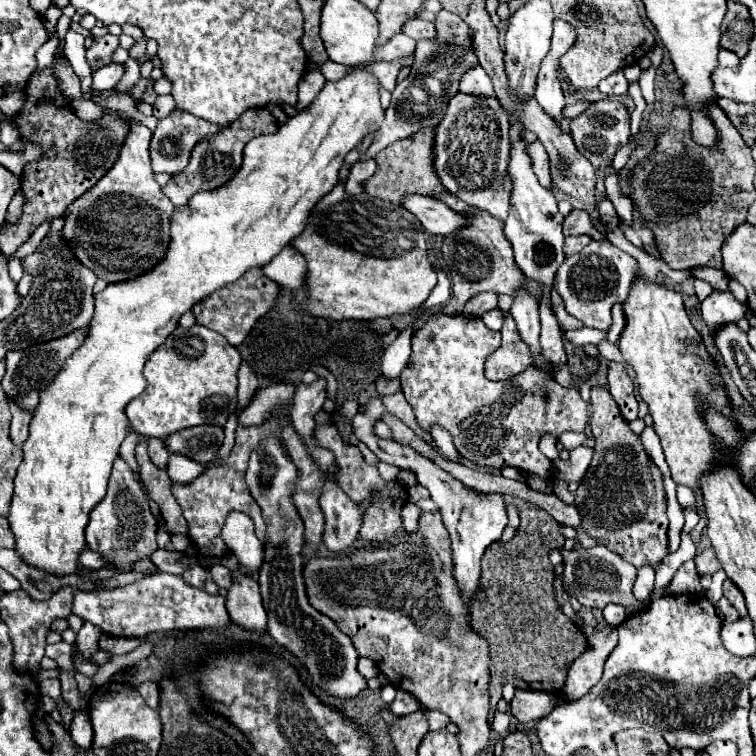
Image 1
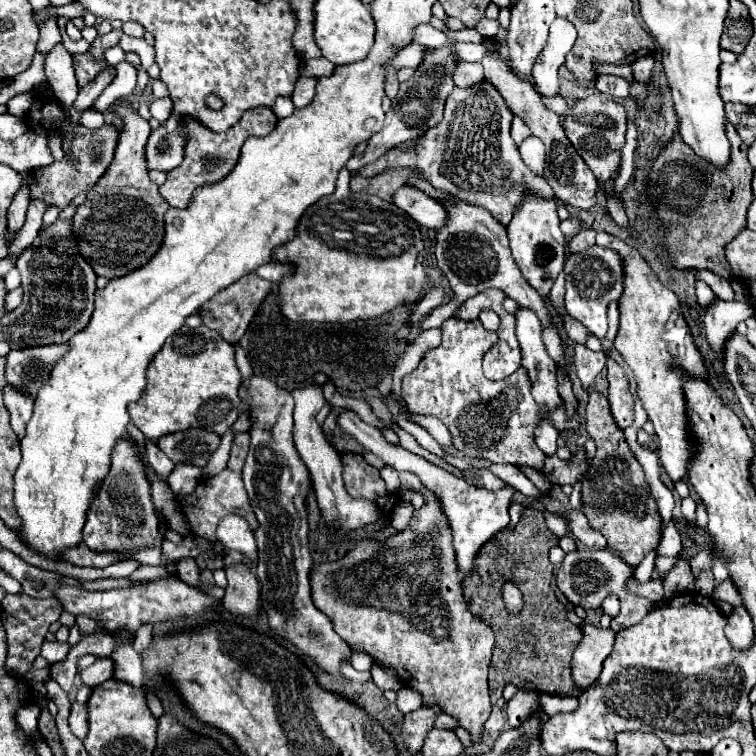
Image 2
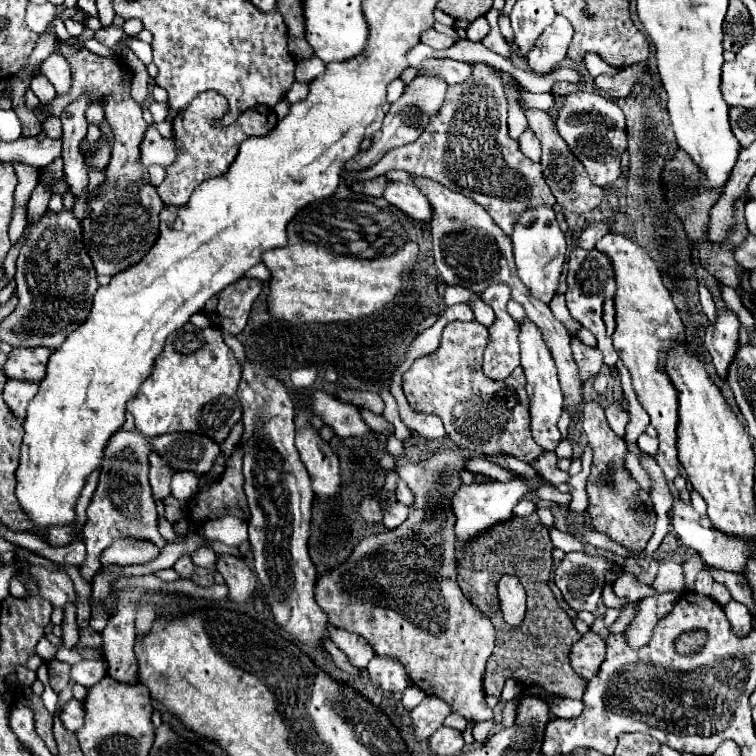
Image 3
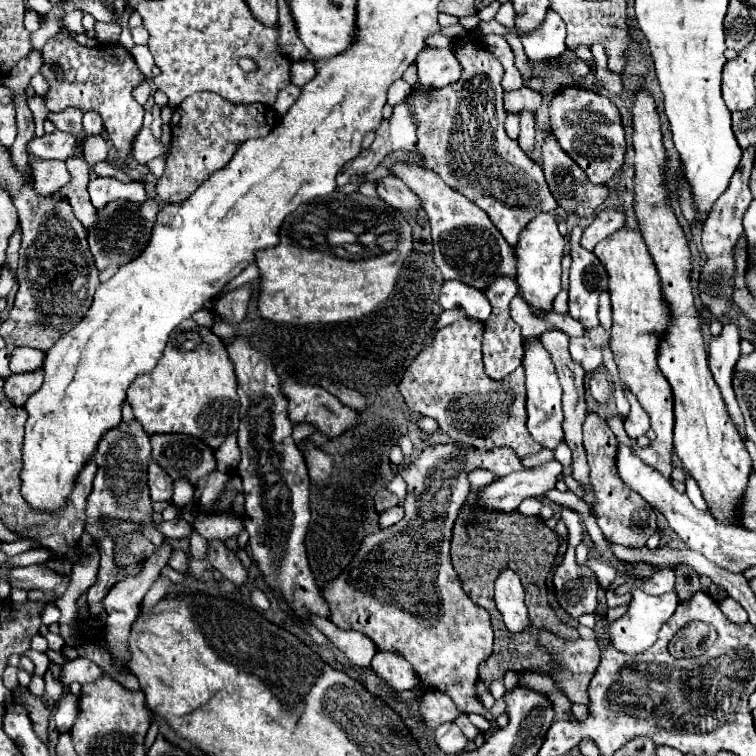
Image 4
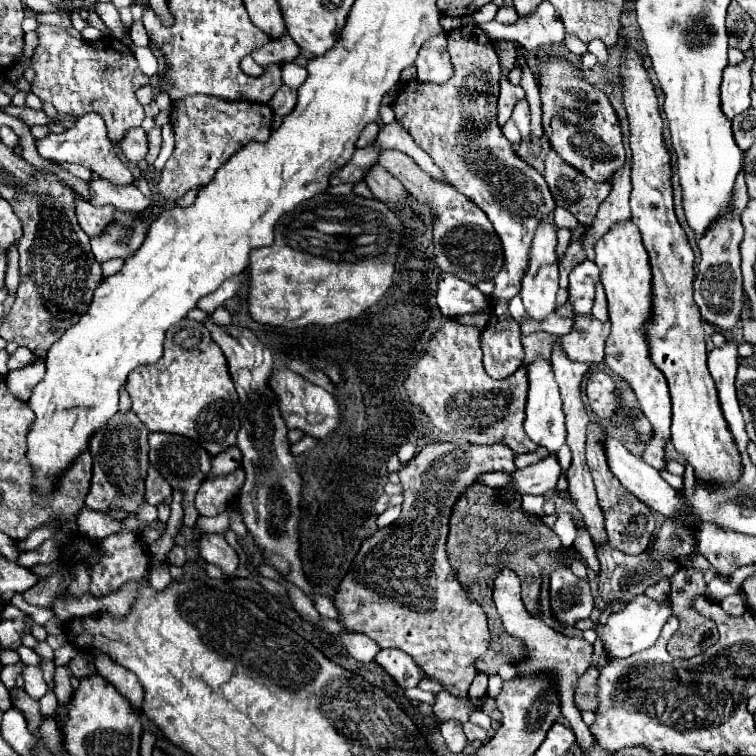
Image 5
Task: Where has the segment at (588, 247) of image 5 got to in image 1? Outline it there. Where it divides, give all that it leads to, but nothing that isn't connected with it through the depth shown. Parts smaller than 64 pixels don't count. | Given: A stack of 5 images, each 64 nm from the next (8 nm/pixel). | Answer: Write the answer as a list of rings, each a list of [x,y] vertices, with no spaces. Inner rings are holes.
[[[568,236],[564,240],[564,254],[566,256],[574,256],[576,252],[580,252],[592,238],[590,236]]]

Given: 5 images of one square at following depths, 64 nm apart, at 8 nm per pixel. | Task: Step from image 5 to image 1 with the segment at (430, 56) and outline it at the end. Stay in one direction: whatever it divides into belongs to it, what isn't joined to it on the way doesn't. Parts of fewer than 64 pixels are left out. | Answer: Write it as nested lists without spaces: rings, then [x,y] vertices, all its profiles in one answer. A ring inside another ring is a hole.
[[[476,66],[462,76],[460,92],[468,92],[472,96],[496,96],[496,92],[492,88],[492,80],[484,72],[482,66]]]

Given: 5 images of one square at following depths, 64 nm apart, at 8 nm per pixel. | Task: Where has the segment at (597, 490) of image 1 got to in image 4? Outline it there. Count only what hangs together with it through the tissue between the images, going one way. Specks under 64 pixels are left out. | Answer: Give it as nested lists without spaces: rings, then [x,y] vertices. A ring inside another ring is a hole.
[[[590,412],[584,420],[584,448],[588,454],[588,466],[590,466],[590,484],[592,484],[592,492],[596,496],[596,520],[598,526],[602,530],[602,534],[606,536],[606,540],[616,542],[616,544],[624,544],[630,548],[642,548],[646,546],[646,540],[650,538],[650,534],[654,534],[656,530],[656,516],[650,508],[650,516],[646,518],[644,508],[648,506],[648,502],[632,492],[632,488],[626,488],[624,480],[618,478],[616,472],[616,448],[618,448],[618,440],[612,434],[612,430],[608,428],[606,420],[594,412]]]

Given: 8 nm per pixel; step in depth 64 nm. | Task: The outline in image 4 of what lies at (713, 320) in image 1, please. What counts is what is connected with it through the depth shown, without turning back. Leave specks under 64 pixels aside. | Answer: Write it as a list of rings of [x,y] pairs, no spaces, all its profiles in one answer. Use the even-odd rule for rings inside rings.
[[[728,322],[722,326],[722,332],[718,336],[708,338],[708,364],[714,374],[716,384],[720,386],[726,408],[734,424],[738,426],[738,432],[742,434],[742,438],[746,438],[744,418],[742,418],[742,412],[738,408],[734,390],[732,390],[732,372],[734,372],[734,364],[738,362],[738,358],[740,358],[740,330],[736,322]]]

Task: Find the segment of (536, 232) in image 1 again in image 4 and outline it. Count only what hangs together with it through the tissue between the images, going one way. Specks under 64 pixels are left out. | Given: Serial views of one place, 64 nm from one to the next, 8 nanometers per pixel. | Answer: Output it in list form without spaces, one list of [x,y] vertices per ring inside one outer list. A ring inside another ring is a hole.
[[[540,212],[528,226],[520,232],[516,242],[516,258],[518,258],[518,286],[528,304],[550,312],[552,300],[560,292],[560,262],[566,250],[566,238],[558,232],[556,218],[552,212]]]

